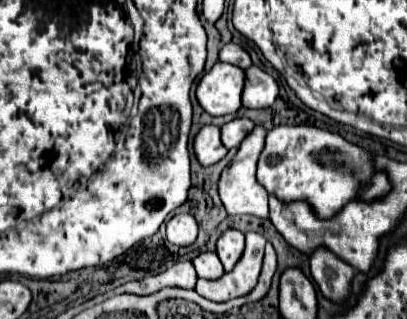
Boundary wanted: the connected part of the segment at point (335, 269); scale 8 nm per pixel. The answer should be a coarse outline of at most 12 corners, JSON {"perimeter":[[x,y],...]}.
{"perimeter":[[327,247],[309,261],[311,275],[327,299],[349,295],[353,267]]}

